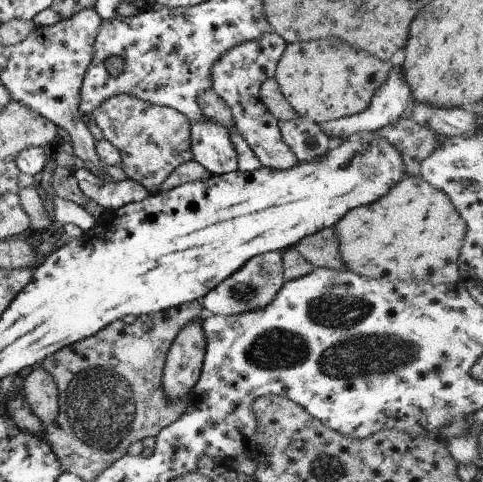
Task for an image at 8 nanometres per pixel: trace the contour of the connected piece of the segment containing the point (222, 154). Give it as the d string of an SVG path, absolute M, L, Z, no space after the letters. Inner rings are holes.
M213 119L190 125L192 159L212 175L238 170L235 148L229 140L229 131Z

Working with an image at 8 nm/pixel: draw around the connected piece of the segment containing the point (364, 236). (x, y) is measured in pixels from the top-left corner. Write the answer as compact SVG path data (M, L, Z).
M404 176L385 196L346 212L333 226L339 258L348 271L373 280L455 284L465 222L449 198L423 179Z

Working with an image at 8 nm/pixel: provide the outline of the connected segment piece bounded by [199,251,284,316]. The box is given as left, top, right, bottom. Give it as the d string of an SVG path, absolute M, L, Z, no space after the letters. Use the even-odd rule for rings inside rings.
M279 251L265 252L250 258L239 268L228 276L223 282L219 282L200 299L201 306L206 314L211 315L239 315L249 310L261 310L265 308L273 296L277 294L280 286L284 283L282 277L282 260Z

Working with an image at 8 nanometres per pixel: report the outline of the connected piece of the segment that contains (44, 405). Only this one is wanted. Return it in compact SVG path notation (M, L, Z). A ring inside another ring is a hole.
M39 364L31 368L30 373L22 379L22 392L26 404L31 412L48 425L57 416L58 392L53 378L39 368Z

